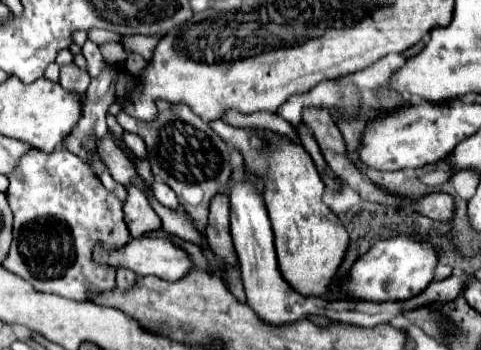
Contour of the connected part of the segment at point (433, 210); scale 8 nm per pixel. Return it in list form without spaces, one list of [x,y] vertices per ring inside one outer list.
[[[432,193],[414,203],[414,209],[430,219],[448,221],[454,215],[454,201],[448,193]]]

